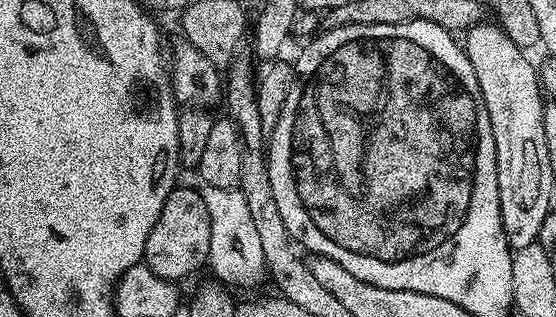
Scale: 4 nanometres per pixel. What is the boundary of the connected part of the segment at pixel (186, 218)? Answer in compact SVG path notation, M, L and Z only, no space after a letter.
M175 186L164 202L164 210L160 210L160 218L156 218L156 226L152 226L152 234L146 239L146 255L144 262L160 278L182 282L185 276L207 267L210 259L210 243L212 242L212 222L208 218L208 206L204 206L204 198L196 187L182 188Z

